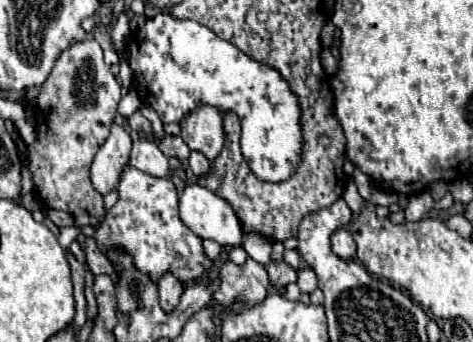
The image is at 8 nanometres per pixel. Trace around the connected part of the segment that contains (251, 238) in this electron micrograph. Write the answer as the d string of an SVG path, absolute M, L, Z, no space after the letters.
M244 233L244 241L242 241L246 253L262 265L268 265L268 259L271 259L272 244L268 237L260 233Z

